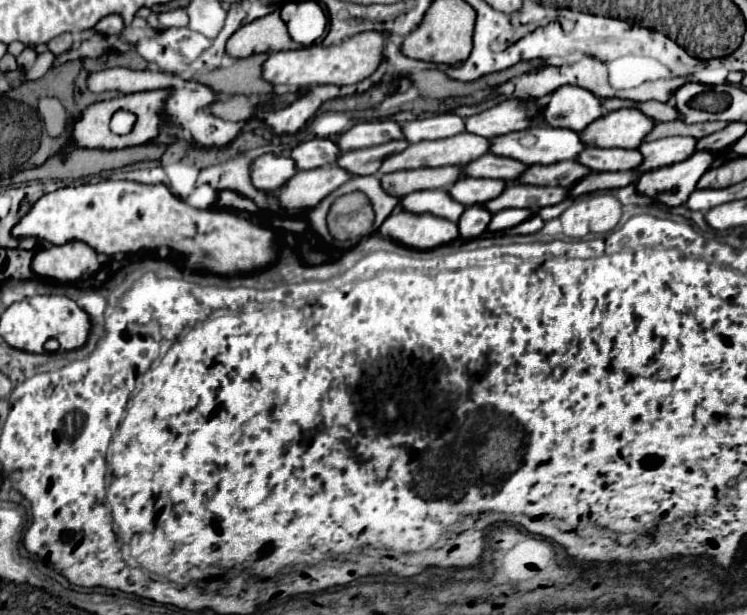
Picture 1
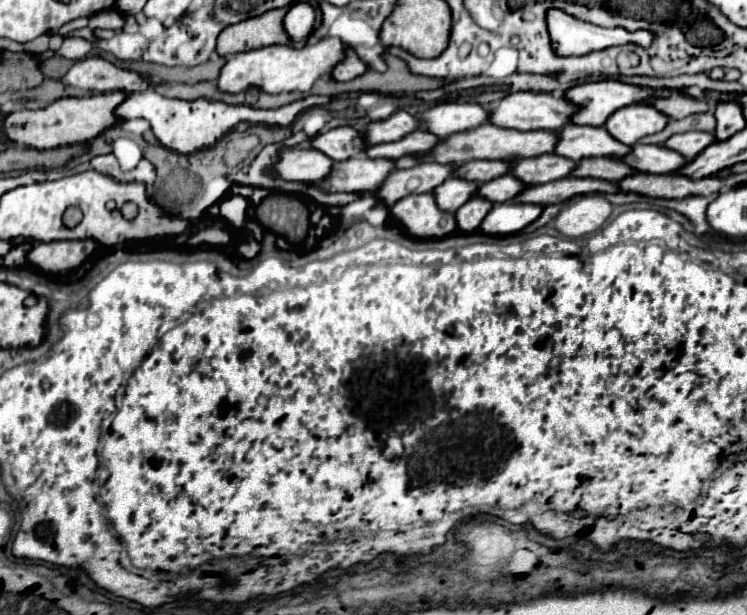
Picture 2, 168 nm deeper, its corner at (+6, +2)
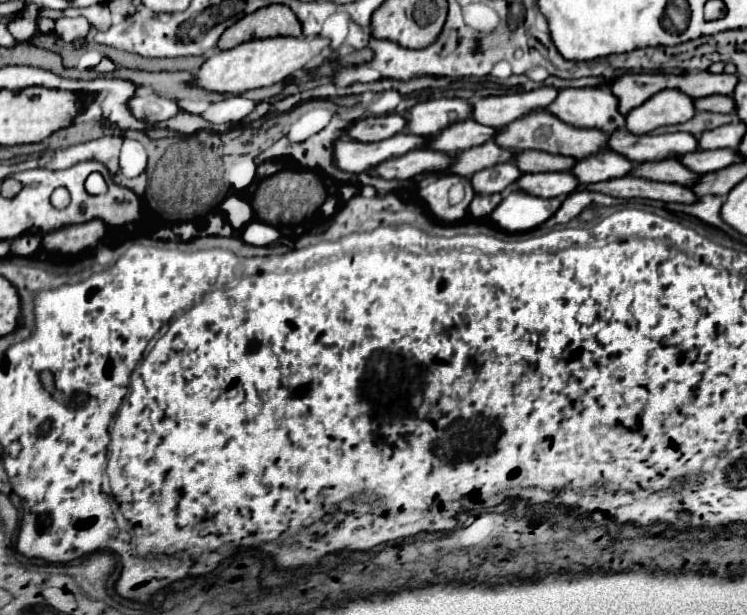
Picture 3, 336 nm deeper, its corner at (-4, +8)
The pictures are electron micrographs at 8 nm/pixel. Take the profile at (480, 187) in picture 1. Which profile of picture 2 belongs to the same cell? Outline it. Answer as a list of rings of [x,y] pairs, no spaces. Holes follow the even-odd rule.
[[[505,174],[501,178],[495,178],[491,182],[485,182],[479,186],[479,196],[487,198],[491,202],[507,202],[513,200],[521,190],[525,190],[525,182],[515,178],[513,174]]]

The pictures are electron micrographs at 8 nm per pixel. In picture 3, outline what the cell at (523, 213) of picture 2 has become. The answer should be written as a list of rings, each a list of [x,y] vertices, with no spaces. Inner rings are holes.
[[[515,190],[503,198],[491,218],[507,232],[527,232],[551,218],[559,206],[559,198],[537,198]]]

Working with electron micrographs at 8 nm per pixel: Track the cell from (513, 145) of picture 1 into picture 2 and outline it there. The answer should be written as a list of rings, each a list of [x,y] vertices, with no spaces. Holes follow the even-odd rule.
[[[567,124],[559,132],[559,142],[555,154],[573,158],[575,162],[583,158],[625,158],[633,148],[617,142],[605,128]]]

